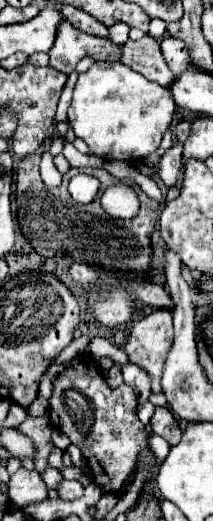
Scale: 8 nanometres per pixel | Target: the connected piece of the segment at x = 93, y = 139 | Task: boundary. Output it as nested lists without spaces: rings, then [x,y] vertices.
[[[95,62],[85,74],[79,74],[69,106],[69,122],[75,136],[85,140],[93,154],[103,160],[137,164],[159,150],[161,136],[171,124],[173,112],[175,104],[167,88],[121,62]]]

